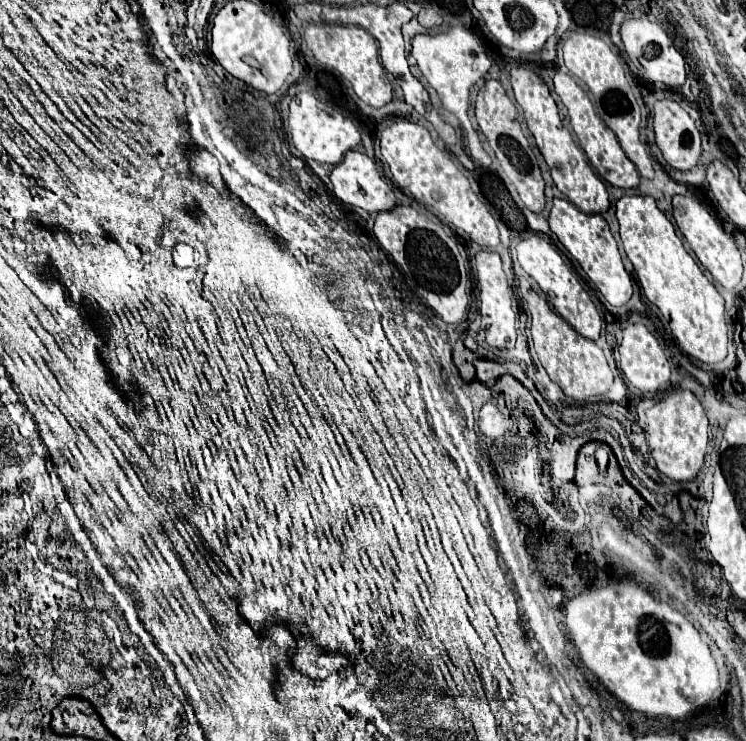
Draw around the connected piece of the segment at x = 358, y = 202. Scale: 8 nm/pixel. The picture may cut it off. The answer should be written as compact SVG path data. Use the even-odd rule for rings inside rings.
M349 151L343 161L331 171L331 183L333 183L333 193L349 205L361 207L369 213L379 213L379 211L389 211L395 207L395 195L393 189L389 185L389 181L379 173L377 163L373 159L369 159L365 153L361 151Z

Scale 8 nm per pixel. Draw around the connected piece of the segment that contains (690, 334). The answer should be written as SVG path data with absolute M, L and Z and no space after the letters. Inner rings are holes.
M645 195L621 197L617 201L617 219L619 219L619 227L621 227L621 241L623 241L625 253L637 271L637 281L641 285L645 297L659 307L663 317L669 317L671 331L677 337L683 351L703 363L717 363L717 361L725 359L725 355L727 355L727 321L725 321L725 311L723 311L723 297L715 289L715 285L712 283L713 277L709 271L705 267L702 268L706 277L699 265L693 261L693 257L685 251L681 239L675 235L671 221L659 211L655 199L645 197Z

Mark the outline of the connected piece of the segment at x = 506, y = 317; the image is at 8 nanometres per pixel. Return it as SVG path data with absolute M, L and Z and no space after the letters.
M479 251L475 255L477 277L481 283L481 329L485 331L487 343L497 349L513 349L515 345L515 311L513 311L513 293L509 289L507 277L503 273L501 257L495 251Z

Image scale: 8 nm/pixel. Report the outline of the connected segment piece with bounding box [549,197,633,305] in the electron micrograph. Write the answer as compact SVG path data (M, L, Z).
M557 197L549 215L549 227L611 305L625 305L631 299L633 279L627 273L609 225L601 215L587 215L579 211L571 201Z

